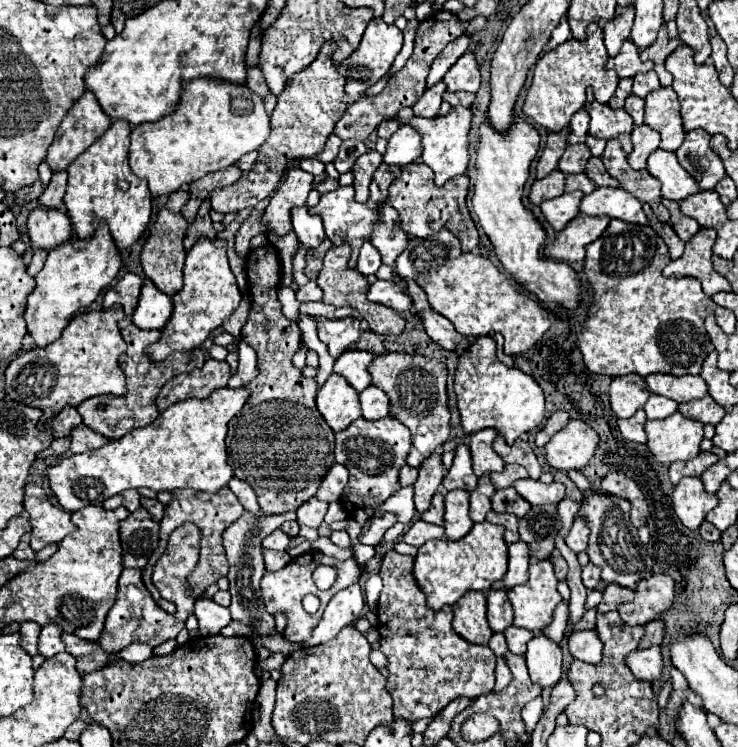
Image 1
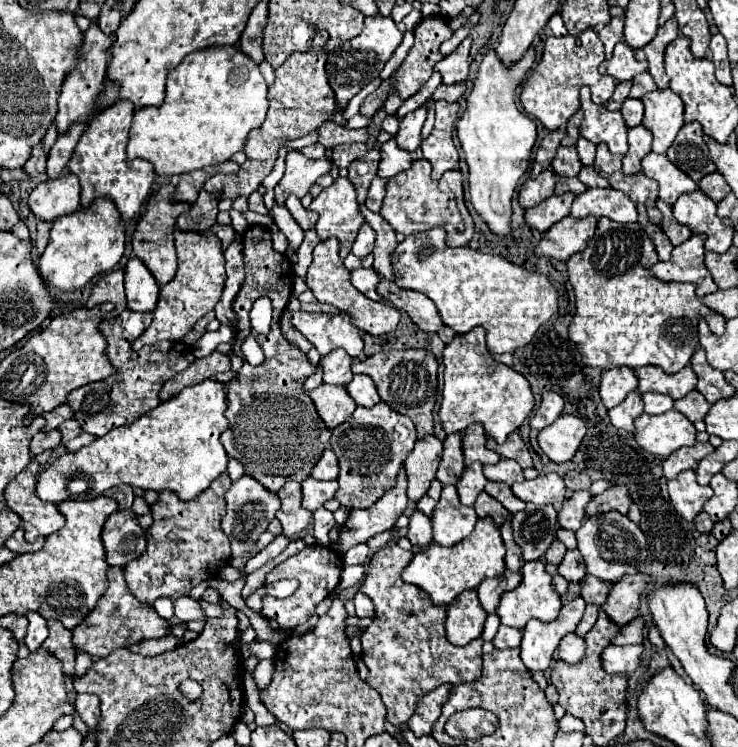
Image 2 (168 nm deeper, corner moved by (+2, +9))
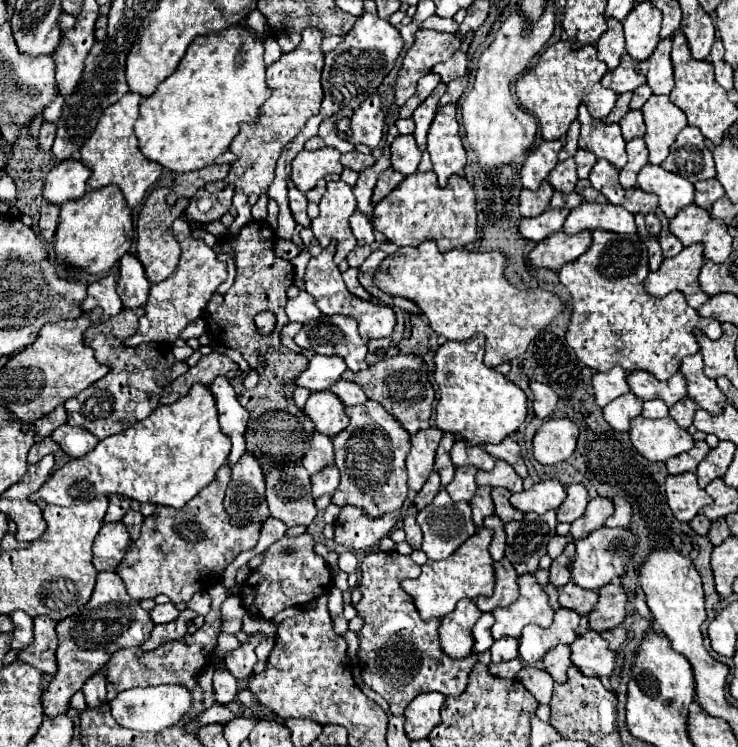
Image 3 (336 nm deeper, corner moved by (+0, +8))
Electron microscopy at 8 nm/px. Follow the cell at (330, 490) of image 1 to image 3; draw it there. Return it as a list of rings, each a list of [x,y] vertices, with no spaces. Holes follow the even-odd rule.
[[[320,432],[312,434],[312,448],[306,452],[302,466],[308,470],[308,474],[318,474],[326,466],[334,464],[334,450],[332,450],[332,438],[324,436]]]

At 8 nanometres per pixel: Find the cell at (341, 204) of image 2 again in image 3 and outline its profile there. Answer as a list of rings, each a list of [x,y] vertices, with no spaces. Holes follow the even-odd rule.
[[[342,180],[328,182],[326,194],[322,196],[318,208],[320,208],[320,214],[318,214],[318,218],[312,220],[310,228],[322,248],[326,248],[330,244],[330,240],[338,242],[334,262],[340,264],[356,246],[356,238],[354,238],[354,234],[350,230],[350,222],[348,222],[356,210],[352,186],[348,186]]]

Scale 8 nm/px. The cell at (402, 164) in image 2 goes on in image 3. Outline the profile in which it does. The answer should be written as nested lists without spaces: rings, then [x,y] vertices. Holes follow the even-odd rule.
[[[396,136],[390,144],[390,164],[396,172],[414,174],[420,162],[420,150],[416,146],[414,136]]]

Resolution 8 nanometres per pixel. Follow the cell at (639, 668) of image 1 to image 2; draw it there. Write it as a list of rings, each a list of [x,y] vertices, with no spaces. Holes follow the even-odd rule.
[[[608,645],[602,651],[602,669],[608,675],[616,675],[616,673],[632,673],[638,663],[640,663],[640,655],[642,655],[644,647],[642,645]]]

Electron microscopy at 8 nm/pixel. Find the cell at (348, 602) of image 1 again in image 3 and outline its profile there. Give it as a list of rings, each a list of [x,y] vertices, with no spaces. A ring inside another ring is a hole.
[[[344,552],[342,556],[340,556],[340,560],[338,560],[338,566],[340,566],[340,570],[344,570],[344,572],[356,572],[356,568],[358,568],[358,560],[356,560],[356,556],[352,554],[352,552]]]

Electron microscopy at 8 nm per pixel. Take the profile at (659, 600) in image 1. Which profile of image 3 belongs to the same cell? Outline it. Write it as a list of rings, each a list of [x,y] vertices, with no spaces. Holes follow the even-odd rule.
[[[606,584],[598,590],[600,598],[596,608],[590,612],[590,628],[596,632],[612,630],[624,622],[628,594],[622,584]]]

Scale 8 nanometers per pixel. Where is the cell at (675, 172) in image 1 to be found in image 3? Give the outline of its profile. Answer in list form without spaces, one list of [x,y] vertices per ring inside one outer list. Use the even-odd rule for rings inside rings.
[[[646,164],[638,172],[638,186],[646,192],[658,194],[658,206],[668,218],[674,218],[680,208],[694,202],[694,184],[678,174],[666,172],[662,166]]]

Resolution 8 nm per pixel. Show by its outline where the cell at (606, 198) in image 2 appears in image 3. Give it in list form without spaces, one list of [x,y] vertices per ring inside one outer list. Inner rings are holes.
[[[582,202],[574,210],[570,210],[564,222],[564,232],[568,234],[576,234],[582,230],[596,230],[596,228],[618,234],[634,234],[636,232],[634,214],[610,202],[606,204]]]

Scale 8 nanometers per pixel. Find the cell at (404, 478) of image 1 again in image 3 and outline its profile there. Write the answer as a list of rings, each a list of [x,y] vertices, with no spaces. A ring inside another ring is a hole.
[[[342,506],[340,516],[334,524],[334,540],[348,550],[368,550],[388,536],[396,522],[400,520],[400,510],[388,512],[380,518],[370,518],[362,508]]]

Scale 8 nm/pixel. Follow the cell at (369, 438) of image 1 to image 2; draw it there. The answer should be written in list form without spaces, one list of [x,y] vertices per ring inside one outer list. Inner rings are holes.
[[[376,403],[374,407],[356,407],[350,419],[332,431],[330,447],[338,457],[340,489],[336,499],[348,509],[366,509],[378,501],[396,483],[398,471],[404,459],[414,449],[414,423],[410,417],[392,411],[386,403]]]

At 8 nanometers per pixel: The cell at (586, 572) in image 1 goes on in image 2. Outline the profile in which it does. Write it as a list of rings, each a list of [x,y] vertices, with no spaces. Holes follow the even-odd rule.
[[[568,549],[564,559],[560,561],[558,565],[558,575],[562,575],[566,581],[582,581],[586,577],[586,571],[584,571],[584,563],[582,563],[582,557],[578,555],[576,549]]]

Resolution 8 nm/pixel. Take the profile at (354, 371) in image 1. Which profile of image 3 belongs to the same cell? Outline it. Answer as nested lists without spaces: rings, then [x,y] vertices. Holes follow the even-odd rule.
[[[314,356],[308,364],[308,368],[296,378],[296,386],[304,386],[312,392],[328,390],[334,382],[342,378],[342,372],[346,370],[346,362],[340,356]]]

